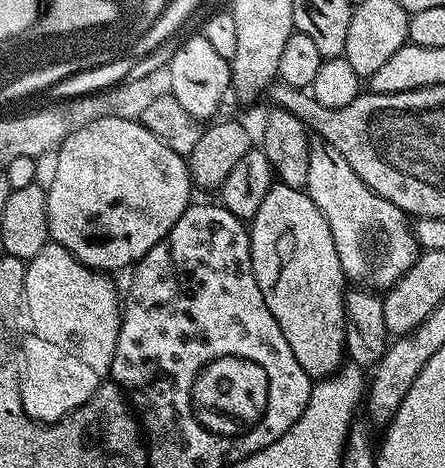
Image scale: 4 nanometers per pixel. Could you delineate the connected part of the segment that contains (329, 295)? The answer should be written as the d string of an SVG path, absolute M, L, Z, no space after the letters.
M275 182L257 208L256 216L251 218L248 233L253 275L256 276L264 302L280 324L280 330L296 356L297 363L313 379L330 377L343 365L345 359L346 277L340 267L340 258L336 256L335 241L332 240L327 220L307 192Z

